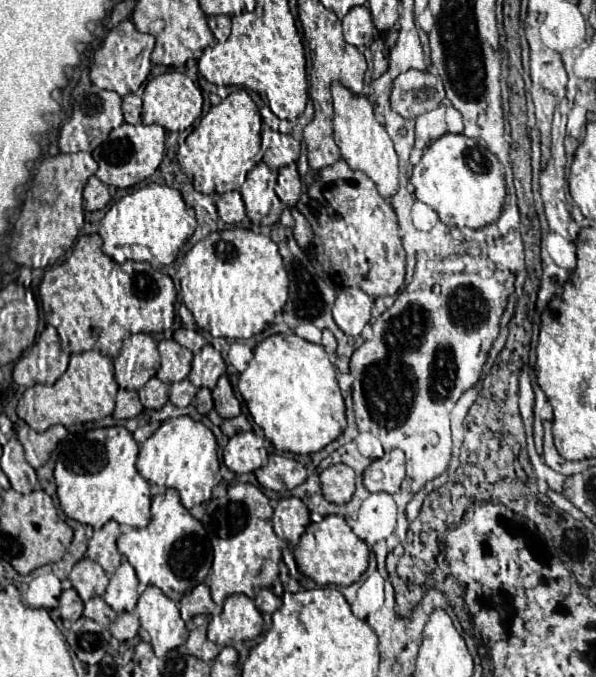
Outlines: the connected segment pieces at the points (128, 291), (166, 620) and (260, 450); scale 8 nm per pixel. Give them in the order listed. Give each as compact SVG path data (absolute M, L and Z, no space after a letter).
M81 235L73 251L54 266L48 268L39 285L43 315L49 325L53 325L61 335L65 331L71 351L83 353L89 349L99 349L107 357L115 357L121 349L123 339L135 333L161 333L173 325L175 317L175 285L171 277L159 269L153 269L149 263L125 261L123 265L115 263L101 251L99 235Z
M149 585L139 597L137 615L141 627L151 635L151 645L157 657L177 649L187 639L187 627L179 617L177 605L155 585Z
M253 431L237 433L223 449L223 463L233 473L251 473L267 463L267 449L263 437Z

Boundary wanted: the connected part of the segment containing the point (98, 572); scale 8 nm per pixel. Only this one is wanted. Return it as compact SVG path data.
M83 557L73 571L69 573L69 579L73 583L73 589L79 593L83 601L89 601L95 595L103 595L109 585L109 575L103 571L103 567L89 557Z

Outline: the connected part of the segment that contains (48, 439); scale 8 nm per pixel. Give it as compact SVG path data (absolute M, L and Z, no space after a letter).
M23 421L19 423L19 429L15 429L15 431L17 431L17 437L19 437L19 441L25 449L29 465L35 467L35 469L39 469L47 463L51 451L67 435L67 429L63 425L53 425L45 433L37 433L31 427L27 427Z

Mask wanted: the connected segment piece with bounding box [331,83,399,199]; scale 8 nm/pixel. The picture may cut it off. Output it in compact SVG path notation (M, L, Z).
M331 83L331 95L335 105L335 143L341 149L341 157L351 165L351 169L363 171L383 193L383 197L393 197L399 189L399 169L397 169L397 153L391 145L391 137L387 129L375 119L373 105L365 95L353 93L341 83Z

